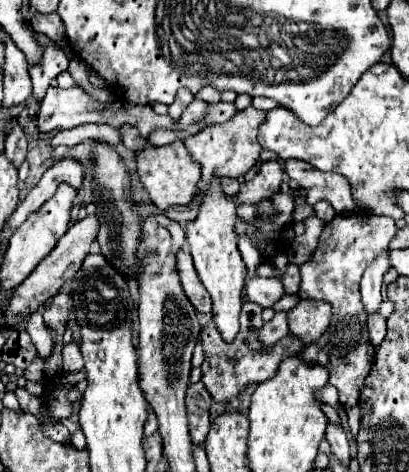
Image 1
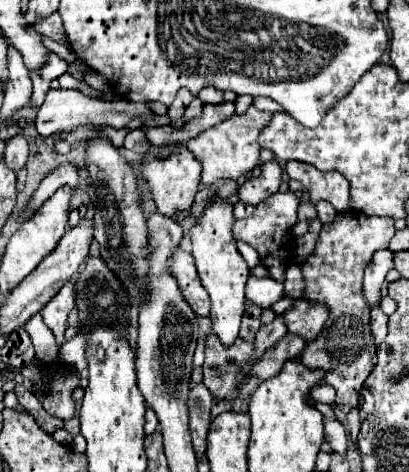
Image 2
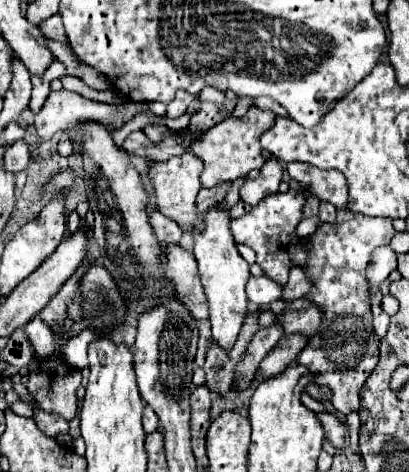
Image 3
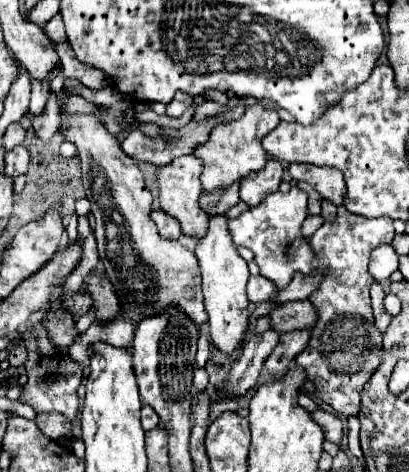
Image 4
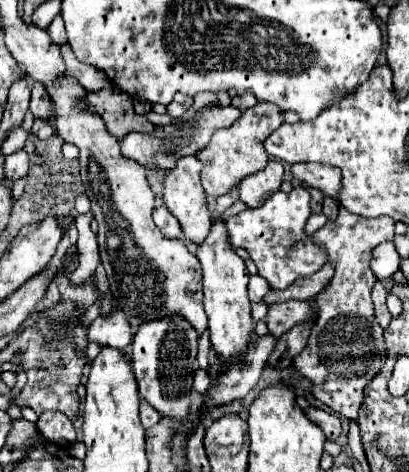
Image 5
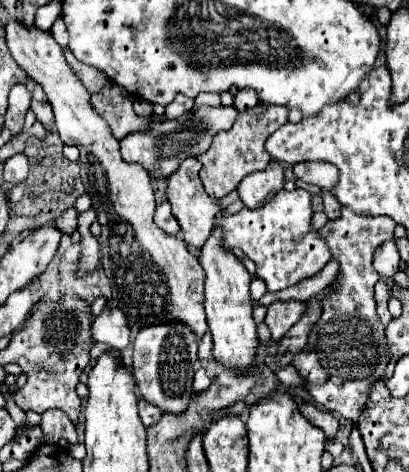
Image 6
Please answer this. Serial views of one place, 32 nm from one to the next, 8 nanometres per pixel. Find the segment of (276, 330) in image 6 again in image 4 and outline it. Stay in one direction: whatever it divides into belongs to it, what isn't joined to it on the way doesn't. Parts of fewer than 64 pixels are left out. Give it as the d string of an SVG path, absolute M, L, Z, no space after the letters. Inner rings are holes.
M310 300L286 302L282 308L270 312L272 328L278 332L294 332L294 330L312 330L318 320L318 312Z

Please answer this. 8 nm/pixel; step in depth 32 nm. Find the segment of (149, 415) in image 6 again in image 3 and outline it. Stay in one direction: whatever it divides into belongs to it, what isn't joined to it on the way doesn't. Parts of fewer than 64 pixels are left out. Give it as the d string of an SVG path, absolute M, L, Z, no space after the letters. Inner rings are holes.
M144 408L144 432L146 434L150 434L150 432L154 432L158 428L158 416L156 416L156 412L152 410L152 408Z

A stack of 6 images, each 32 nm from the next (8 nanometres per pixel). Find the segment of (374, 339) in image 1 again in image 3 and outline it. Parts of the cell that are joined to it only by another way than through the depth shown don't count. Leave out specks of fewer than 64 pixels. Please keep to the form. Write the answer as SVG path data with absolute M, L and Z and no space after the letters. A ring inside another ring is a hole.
M376 288L376 292L372 292L372 322L374 322L376 336L382 340L386 336L390 316L380 308L380 300L382 300L382 292L380 292L380 288Z

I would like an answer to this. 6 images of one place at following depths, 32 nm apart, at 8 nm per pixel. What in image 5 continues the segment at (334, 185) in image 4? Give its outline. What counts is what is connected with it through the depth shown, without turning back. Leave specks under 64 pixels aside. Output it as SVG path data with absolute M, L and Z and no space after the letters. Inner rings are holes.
M292 164L290 170L296 180L318 188L324 196L328 196L336 202L340 200L342 176L340 176L338 168L324 166L324 164Z

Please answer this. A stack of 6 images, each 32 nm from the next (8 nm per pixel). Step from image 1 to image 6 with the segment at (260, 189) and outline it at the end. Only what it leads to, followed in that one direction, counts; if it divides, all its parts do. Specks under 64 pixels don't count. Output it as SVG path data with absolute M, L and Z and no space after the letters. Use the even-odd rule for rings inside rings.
M272 160L268 168L248 174L238 184L238 194L248 208L260 208L270 196L282 190L282 184L284 184L284 170L278 162Z

